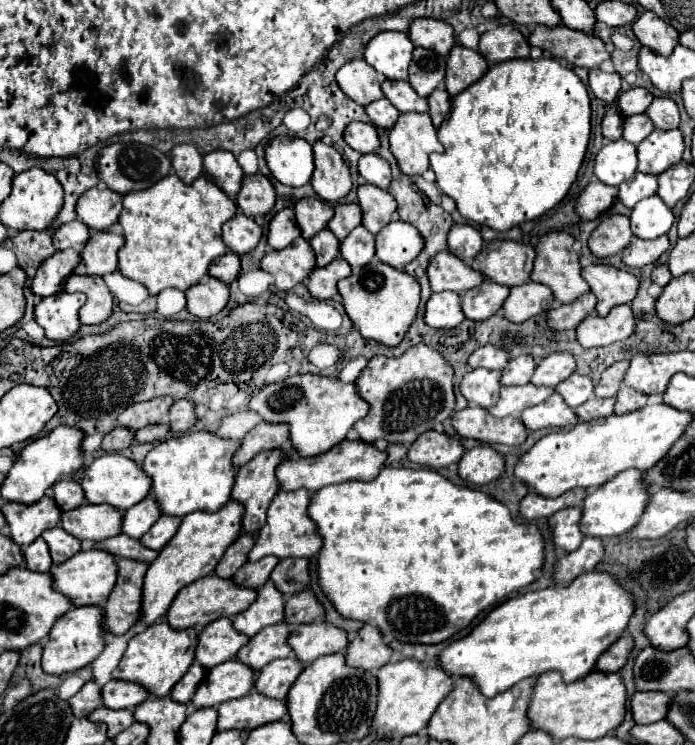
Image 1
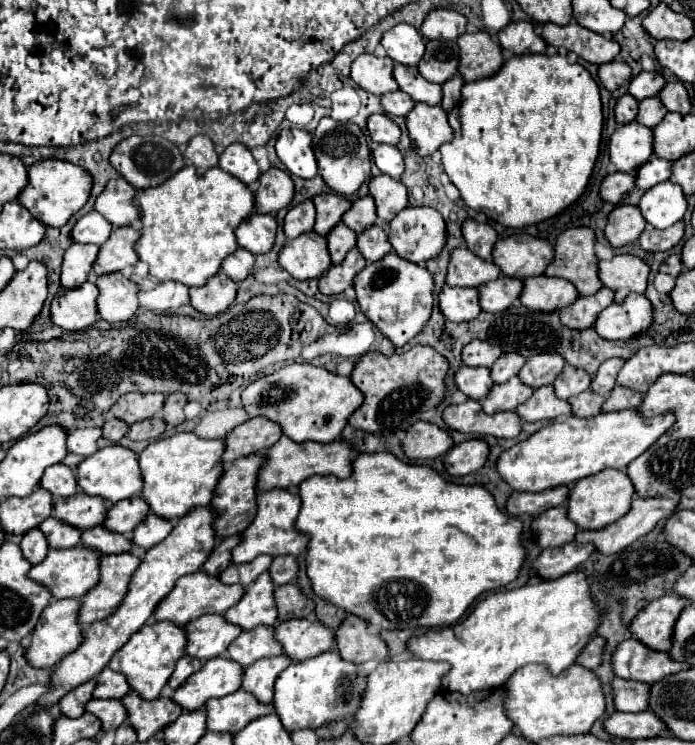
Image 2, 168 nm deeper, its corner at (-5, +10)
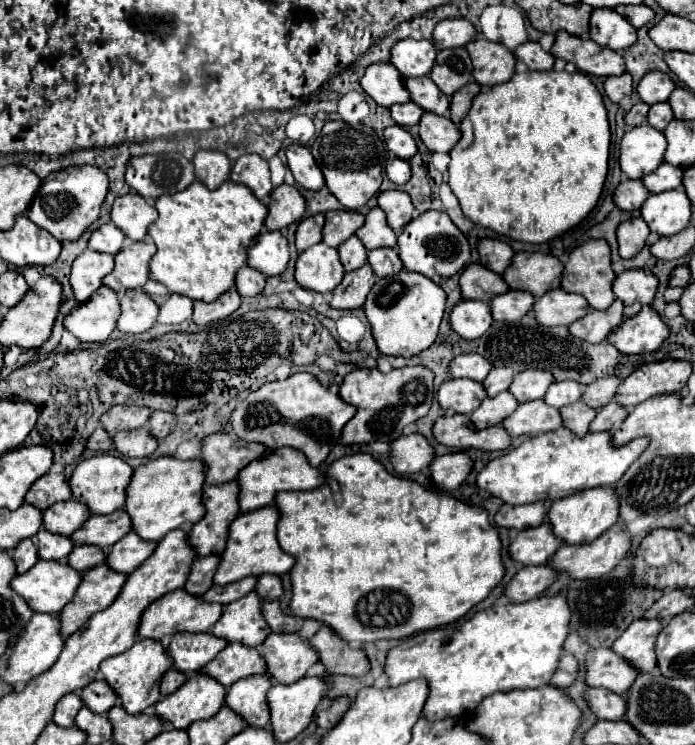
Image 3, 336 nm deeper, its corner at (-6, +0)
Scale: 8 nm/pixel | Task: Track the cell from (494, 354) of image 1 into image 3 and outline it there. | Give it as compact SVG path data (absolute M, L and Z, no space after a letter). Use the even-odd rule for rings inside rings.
M460 354L452 358L448 370L452 378L470 378L482 382L492 370L492 364L480 354Z

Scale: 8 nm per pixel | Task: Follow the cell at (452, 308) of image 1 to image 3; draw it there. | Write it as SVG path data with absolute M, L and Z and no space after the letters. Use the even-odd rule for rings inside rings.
M462 300L450 314L450 324L456 334L466 340L480 338L492 324L490 304L478 300Z

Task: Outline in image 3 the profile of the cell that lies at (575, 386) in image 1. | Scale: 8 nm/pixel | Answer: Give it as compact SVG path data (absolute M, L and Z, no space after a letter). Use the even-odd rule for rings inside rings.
M564 380L564 382L550 384L544 402L554 406L554 408L562 408L562 406L568 406L572 402L578 402L580 396L582 396L580 384L574 380Z

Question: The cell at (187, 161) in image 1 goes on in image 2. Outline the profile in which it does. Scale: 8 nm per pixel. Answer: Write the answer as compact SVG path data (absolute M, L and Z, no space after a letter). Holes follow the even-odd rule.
M197 134L189 140L185 152L183 152L183 158L195 166L197 174L203 176L209 168L217 166L217 154L215 154L215 148L213 148L213 142L209 138L205 138L203 134Z

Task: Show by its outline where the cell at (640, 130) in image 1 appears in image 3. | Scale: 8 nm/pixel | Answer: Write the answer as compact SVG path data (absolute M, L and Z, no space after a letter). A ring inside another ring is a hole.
M662 102L662 104L652 104L650 106L650 112L648 112L648 124L654 126L656 130L664 130L666 124L674 118L674 112L670 108L668 102Z

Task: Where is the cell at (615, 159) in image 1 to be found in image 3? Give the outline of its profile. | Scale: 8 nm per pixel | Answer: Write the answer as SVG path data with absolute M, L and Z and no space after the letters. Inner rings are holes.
M650 124L630 128L620 142L620 166L628 178L644 178L654 172L666 152L664 132L652 128Z

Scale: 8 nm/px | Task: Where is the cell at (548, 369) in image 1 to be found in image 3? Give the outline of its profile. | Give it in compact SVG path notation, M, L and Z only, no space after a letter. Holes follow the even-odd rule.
M524 370L514 376L508 392L514 394L514 398L518 402L528 402L528 400L544 398L544 394L552 382L554 382L554 378L546 370Z

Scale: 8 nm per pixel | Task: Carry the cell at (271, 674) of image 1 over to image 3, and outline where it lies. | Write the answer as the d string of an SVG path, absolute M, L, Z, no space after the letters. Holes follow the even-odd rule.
M266 674L242 678L226 690L224 706L232 708L232 712L236 712L242 720L246 720L248 726L268 728L270 712L266 708L266 692L270 686L272 680Z

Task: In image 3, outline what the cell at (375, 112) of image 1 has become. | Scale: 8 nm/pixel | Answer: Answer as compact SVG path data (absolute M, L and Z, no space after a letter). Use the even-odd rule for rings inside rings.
M414 102L394 104L390 108L390 112L392 112L392 118L396 120L396 124L400 124L400 126L414 126L414 124L420 122L420 118L424 114L424 110Z

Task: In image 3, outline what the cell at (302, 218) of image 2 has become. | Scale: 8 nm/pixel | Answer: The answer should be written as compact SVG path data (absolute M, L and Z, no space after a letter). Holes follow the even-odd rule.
M316 214L316 216L304 218L298 224L298 230L296 230L296 248L298 248L298 252L304 252L306 248L322 242L322 226L324 226L324 222L326 222L324 214Z

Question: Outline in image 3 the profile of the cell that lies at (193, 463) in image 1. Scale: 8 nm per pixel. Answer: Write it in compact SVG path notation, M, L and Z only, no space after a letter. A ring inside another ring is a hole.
M162 456L142 464L134 470L130 484L126 486L124 510L130 514L132 530L148 542L160 542L166 532L182 528L188 530L192 524L202 520L202 486L204 468L200 460L176 460L172 456Z

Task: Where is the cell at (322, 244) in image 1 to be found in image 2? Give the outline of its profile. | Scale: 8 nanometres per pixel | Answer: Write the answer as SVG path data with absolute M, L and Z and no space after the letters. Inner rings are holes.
M339 222L325 238L327 238L327 246L329 246L333 264L339 264L357 242L357 234L353 230L349 230L343 222Z

